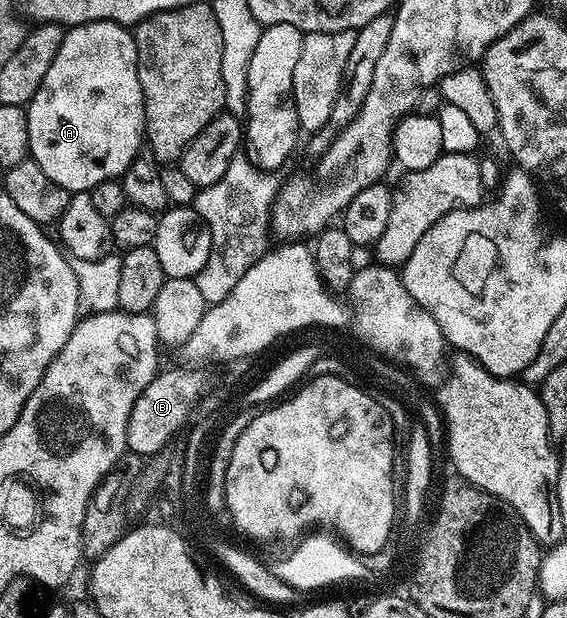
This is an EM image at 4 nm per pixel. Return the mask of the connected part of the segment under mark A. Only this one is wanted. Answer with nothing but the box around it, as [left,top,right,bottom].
[26,21,147,193]

